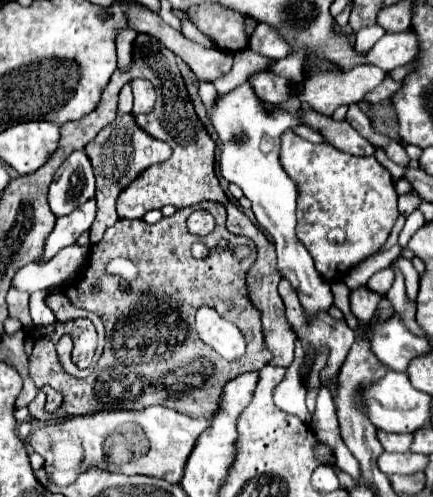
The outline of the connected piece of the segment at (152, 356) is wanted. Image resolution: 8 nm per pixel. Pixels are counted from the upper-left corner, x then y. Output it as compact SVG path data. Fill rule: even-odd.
M204 202L202 206L182 208L174 216L164 218L158 224L146 224L144 220L118 220L118 224L114 224L112 228L108 228L104 232L104 238L100 240L100 244L96 244L90 250L90 260L88 260L90 266L78 276L78 280L74 284L70 284L66 288L66 294L70 296L70 300L76 306L82 306L84 310L94 310L102 318L102 322L106 326L106 348L94 368L94 376L80 380L80 378L70 376L62 368L58 354L56 354L56 342L48 340L48 336L40 334L40 332L26 336L24 346L26 346L26 354L30 358L30 366L28 366L30 378L34 380L36 388L38 388L38 396L30 402L28 410L36 420L48 422L48 420L58 420L58 418L96 414L96 412L104 412L104 410L142 410L142 408L154 406L154 404L174 408L176 412L186 414L190 418L212 420L214 414L220 410L220 400L222 400L226 382L230 382L234 376L240 376L242 372L250 372L250 368L262 368L272 360L272 352L264 344L262 322L260 322L262 312L250 302L248 290L246 290L246 274L252 268L252 264L256 262L256 254L252 250L250 258L246 258L242 262L232 258L232 246L244 244L244 238L234 234L230 240L230 232L226 230L226 218L222 218L222 216L226 216L226 210L222 204ZM194 208L210 212L216 220L216 228L212 230L212 234L208 234L208 238L198 238L198 236L190 234L186 228L186 220L188 220L190 212L194 212ZM220 238L224 238L228 242L226 248L218 246ZM196 240L202 240L212 248L210 258L194 260L190 256L190 246ZM118 256L132 260L140 268L140 274L134 282L128 284L128 282L122 282L104 272L106 264ZM200 306L216 308L224 320L228 320L240 328L240 332L244 334L244 340L246 340L246 354L242 358L238 358L234 362L226 362L210 346L204 346L204 342L198 338L196 328L194 328L194 312ZM44 384L50 384L64 398L62 406L54 412L44 410L44 404L46 404L46 394L42 392Z

